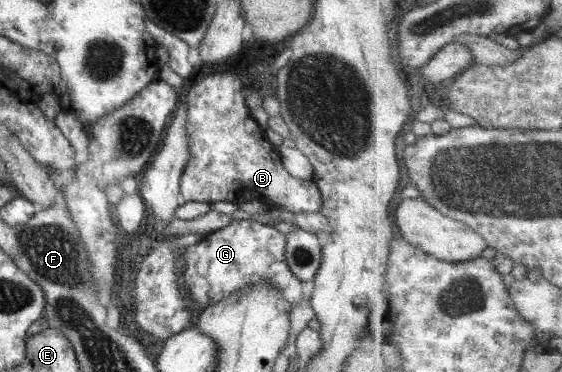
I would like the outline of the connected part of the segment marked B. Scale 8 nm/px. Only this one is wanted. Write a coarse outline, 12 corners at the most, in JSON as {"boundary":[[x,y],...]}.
{"boundary":[[233,73],[187,97],[185,202],[321,212]]}

